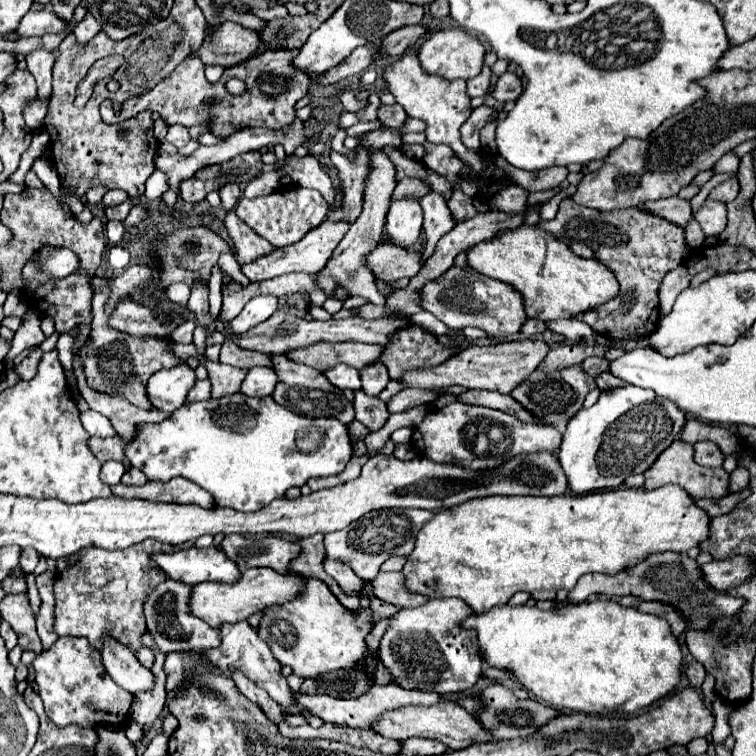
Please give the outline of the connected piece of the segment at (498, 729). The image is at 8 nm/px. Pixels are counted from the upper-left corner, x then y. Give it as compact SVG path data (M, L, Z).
M494 684L488 686L482 694L480 700L486 704L486 710L480 716L482 724L498 738L498 740L512 740L512 738L526 738L532 736L534 732L538 732L542 728L542 724L548 724L550 720L554 720L556 716L560 716L560 712L556 708L544 706L536 700L520 700L514 696L514 692L502 684Z

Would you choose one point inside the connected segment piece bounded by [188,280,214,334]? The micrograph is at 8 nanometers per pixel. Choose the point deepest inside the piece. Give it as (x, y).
(198, 303)

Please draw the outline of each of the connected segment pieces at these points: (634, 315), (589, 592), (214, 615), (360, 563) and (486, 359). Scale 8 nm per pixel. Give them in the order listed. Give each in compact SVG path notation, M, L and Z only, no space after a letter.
M570 198L560 202L560 210L554 220L540 220L540 228L554 234L564 244L586 244L594 250L596 260L604 262L620 282L618 298L598 306L592 312L584 312L580 320L592 326L598 334L608 338L630 338L630 336L648 336L656 330L658 324L658 290L660 280L684 262L684 228L652 214L642 212L642 208L602 212L584 208Z
M674 552L650 556L642 564L638 564L626 572L620 572L616 576L584 574L578 580L576 588L572 592L568 592L568 602L578 604L588 598L602 596L602 594L604 596L634 594L634 596L640 596L642 600L670 602L690 620L690 628L706 628L720 616L736 616L740 606L744 604L742 598L732 598L732 596L726 596L722 592L714 592L712 588L708 588L708 584L700 578L700 568L698 568L696 560L688 558L686 554L674 554Z
M250 568L234 584L224 584L224 582L196 584L192 590L192 602L190 602L192 614L208 622L212 628L218 628L224 622L240 622L254 612L262 612L268 606L286 604L288 600L294 600L296 596L304 594L306 582L308 580L298 572L280 574L272 568Z
M388 508L388 510L374 510L362 516L360 520L354 520L348 524L348 528L326 534L324 544L326 544L326 556L328 558L338 558L346 564L352 566L352 570L360 578L374 580L378 574L380 564L390 558L390 556L410 556L414 542L416 542L416 532L432 520L434 512L430 510L416 510L416 508Z
M500 340L494 346L468 346L456 356L450 356L440 366L406 372L402 380L412 388L446 388L452 384L460 384L466 388L484 388L510 394L516 384L522 384L534 372L548 350L550 346L544 340Z

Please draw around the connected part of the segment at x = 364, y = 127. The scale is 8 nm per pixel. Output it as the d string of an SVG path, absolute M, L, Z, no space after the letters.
M379 120L371 122L359 122L351 127L346 128L346 133L347 136L357 136L381 127L383 127L383 124Z

